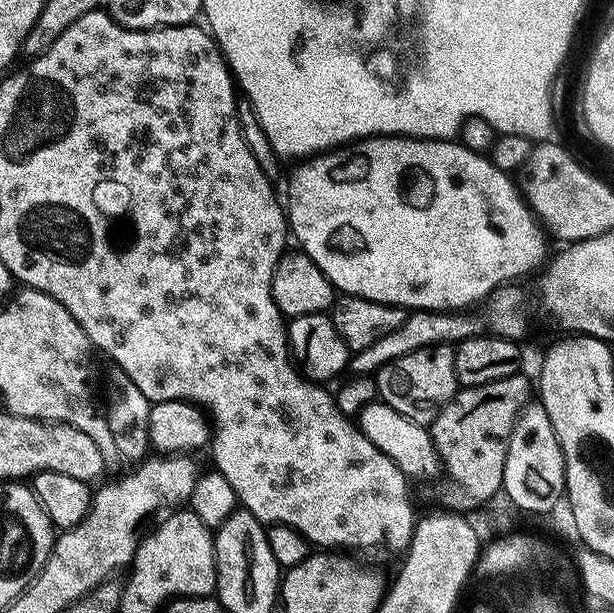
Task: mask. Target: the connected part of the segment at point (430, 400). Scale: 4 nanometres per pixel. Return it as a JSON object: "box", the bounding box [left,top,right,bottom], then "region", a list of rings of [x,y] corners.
{"box":[387,346,459,424],"region":[[[428,346],[426,350],[403,356],[388,367],[389,398],[387,405],[403,416],[422,424],[431,424],[459,392],[457,352],[453,346]]]}

